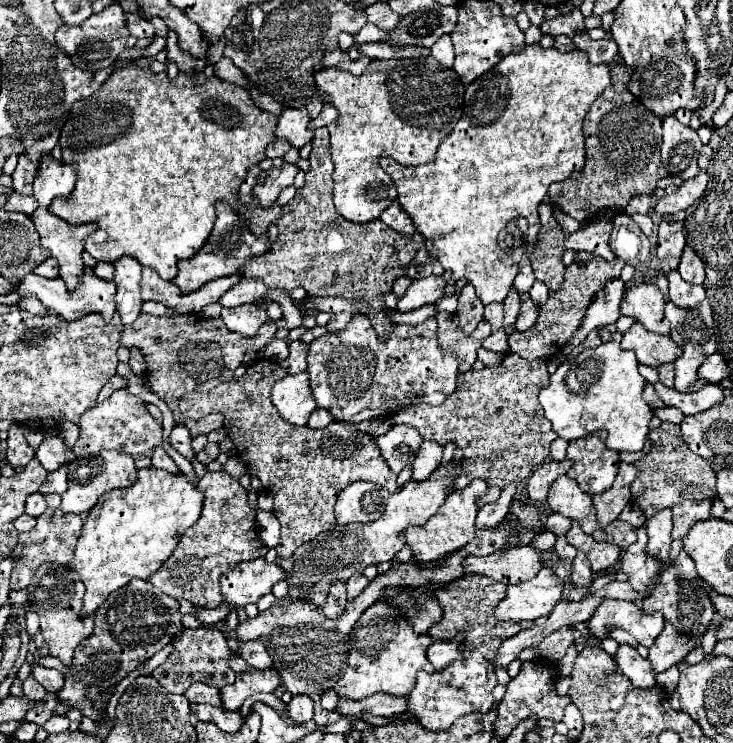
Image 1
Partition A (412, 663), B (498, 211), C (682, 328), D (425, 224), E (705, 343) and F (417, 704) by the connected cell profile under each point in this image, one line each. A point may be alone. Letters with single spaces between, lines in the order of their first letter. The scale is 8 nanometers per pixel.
A
B D
C E
F

